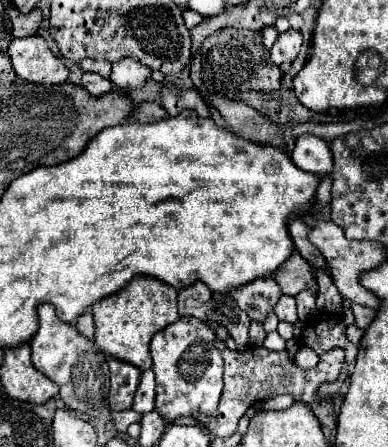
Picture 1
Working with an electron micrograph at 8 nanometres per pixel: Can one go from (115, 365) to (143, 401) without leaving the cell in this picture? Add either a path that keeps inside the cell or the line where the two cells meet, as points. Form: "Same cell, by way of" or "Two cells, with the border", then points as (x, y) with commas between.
Two cells, with the border (132, 409), (134, 396), (136, 395), (136, 390), (140, 385), (142, 371)

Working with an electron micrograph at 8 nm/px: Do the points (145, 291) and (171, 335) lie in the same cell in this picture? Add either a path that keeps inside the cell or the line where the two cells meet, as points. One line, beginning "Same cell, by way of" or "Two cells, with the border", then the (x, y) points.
Two cells, with the border (151, 369), (153, 360), (150, 354), (150, 342), (154, 334), (163, 330), (166, 326), (170, 326), (170, 324), (173, 324), (181, 317)

